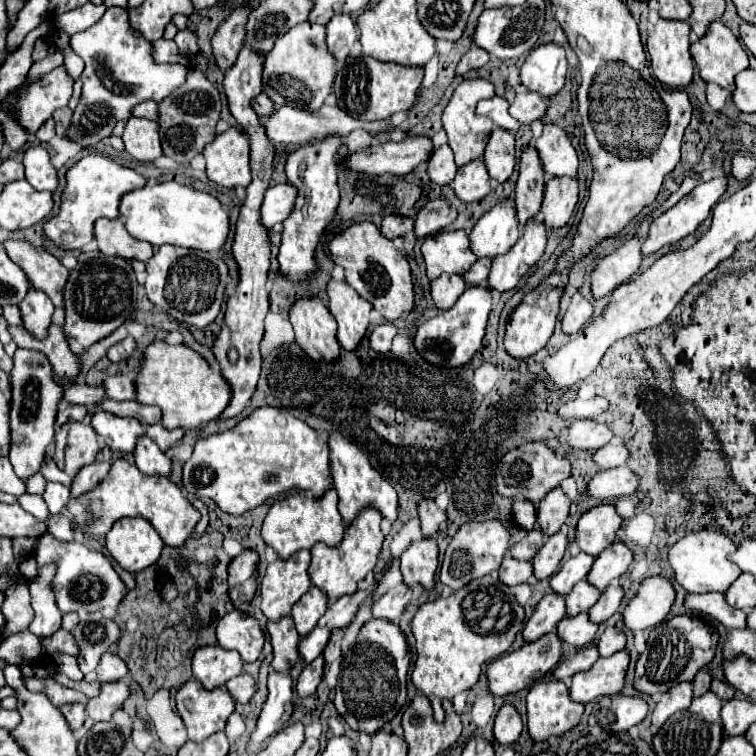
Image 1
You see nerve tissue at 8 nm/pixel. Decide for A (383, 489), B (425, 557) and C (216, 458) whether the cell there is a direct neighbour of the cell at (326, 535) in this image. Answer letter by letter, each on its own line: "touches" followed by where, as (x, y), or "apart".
A: touches (337, 505)
B: apart
C: touches (285, 494)

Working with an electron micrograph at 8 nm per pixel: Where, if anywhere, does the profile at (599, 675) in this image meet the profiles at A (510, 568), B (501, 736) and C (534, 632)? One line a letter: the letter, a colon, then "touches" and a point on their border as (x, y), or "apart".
A: apart
B: apart
C: apart

